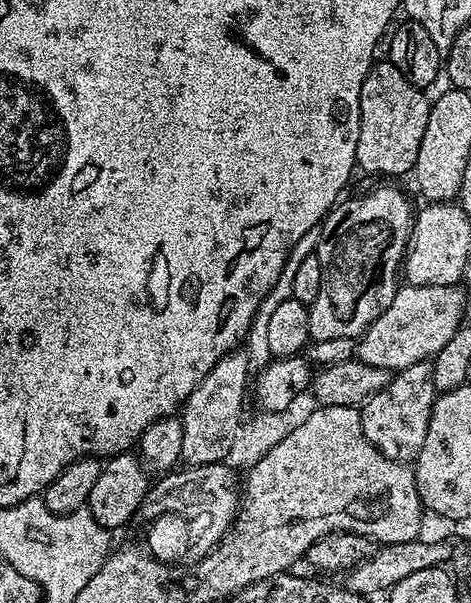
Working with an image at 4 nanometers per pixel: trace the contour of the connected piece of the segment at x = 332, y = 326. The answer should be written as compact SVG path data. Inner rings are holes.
M376 187L357 199L337 202L319 224L321 239L315 254L322 265L322 285L318 297L308 307L309 340L332 343L335 339L352 339L363 335L372 322L394 301L398 290L396 275L401 274L406 258L406 248L410 238L410 228L414 222L413 212L408 212L408 203L400 191L392 187Z

